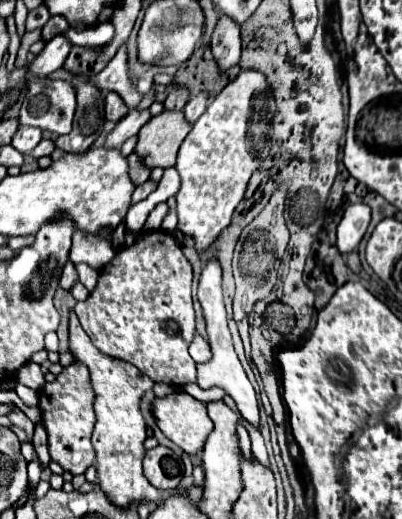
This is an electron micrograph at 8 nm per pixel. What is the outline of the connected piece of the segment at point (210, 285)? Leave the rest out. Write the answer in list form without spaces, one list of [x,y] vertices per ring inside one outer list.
[[[210,258],[210,260],[206,260],[206,264],[202,268],[202,276],[200,276],[200,282],[198,282],[198,300],[200,300],[200,306],[202,306],[202,312],[204,312],[204,320],[206,320],[206,334],[208,334],[208,342],[210,342],[210,348],[212,348],[212,360],[206,362],[206,364],[198,364],[198,380],[196,380],[196,384],[200,388],[218,386],[218,388],[226,390],[226,394],[234,398],[240,414],[250,424],[258,426],[258,420],[260,420],[260,416],[258,416],[258,398],[256,398],[256,392],[254,392],[254,388],[252,388],[252,384],[250,384],[250,380],[248,380],[236,352],[234,352],[220,284],[222,284],[220,262],[216,258]]]

